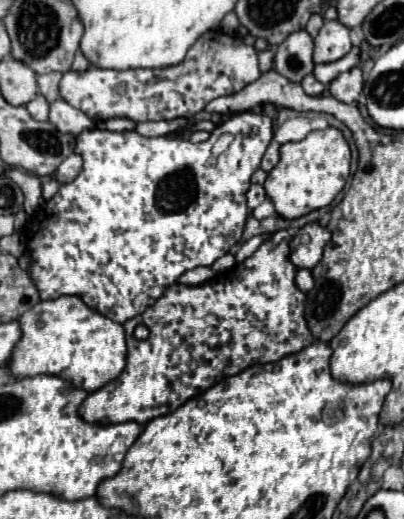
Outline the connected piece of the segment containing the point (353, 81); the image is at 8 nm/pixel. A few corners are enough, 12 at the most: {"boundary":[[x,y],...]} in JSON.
{"boundary":[[360,68],[340,74],[328,90],[340,102],[352,104],[362,92]]}

